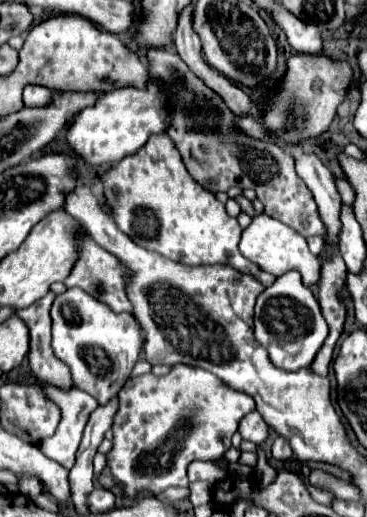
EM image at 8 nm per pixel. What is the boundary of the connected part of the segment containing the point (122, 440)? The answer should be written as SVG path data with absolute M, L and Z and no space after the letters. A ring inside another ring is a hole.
M176 364L172 366L170 374L160 378L154 374L130 378L118 396L120 408L112 424L114 446L108 452L108 466L114 480L122 486L122 496L126 498L134 498L140 490L150 490L154 496L158 496L166 488L188 486L188 464L194 460L216 460L224 456L224 452L230 448L230 438L236 432L240 418L256 408L252 396L236 392L210 372L188 364Z

